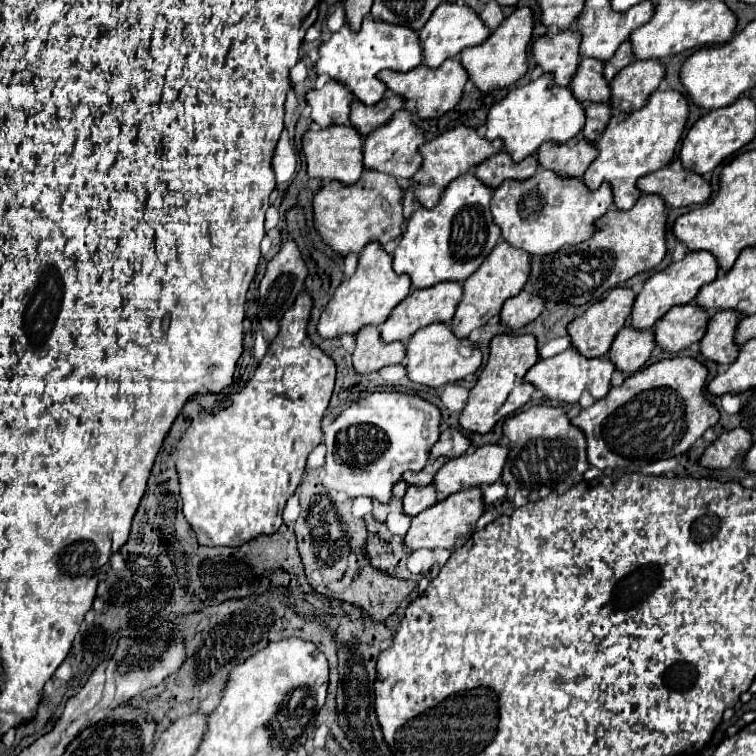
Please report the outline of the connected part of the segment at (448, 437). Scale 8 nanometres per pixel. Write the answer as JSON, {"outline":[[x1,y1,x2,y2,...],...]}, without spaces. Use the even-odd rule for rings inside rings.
{"outline":[[446,429,440,433,440,439,434,443,432,451,430,451,430,459,438,459,438,457,460,457,468,451,470,441,458,431,458,429]]}

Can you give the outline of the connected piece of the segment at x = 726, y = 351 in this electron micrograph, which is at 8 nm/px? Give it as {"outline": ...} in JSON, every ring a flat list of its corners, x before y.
{"outline":[[718,311,708,319,706,333,700,341,700,355,706,361,730,365,738,357,738,345,734,345,738,321,740,315,736,311]]}

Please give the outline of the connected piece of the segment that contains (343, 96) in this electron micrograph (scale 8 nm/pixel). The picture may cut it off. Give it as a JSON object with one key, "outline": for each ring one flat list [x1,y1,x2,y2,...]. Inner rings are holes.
{"outline":[[328,81,322,89,312,89,306,95,306,103,312,107,310,119,320,127,348,125,352,93,342,83]]}

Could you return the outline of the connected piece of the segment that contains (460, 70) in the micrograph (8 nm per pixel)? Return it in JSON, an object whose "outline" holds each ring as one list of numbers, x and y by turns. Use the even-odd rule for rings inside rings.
{"outline":[[448,59,438,69,428,69,424,65,418,65,416,69,406,71,406,73,382,71,380,81,384,81,384,85,394,95,398,95,406,101,410,101,410,99,416,101,416,115,420,119,436,119,436,117,442,117,446,111,454,109,454,105,460,101,464,83,468,81,468,75,466,75,466,69,460,65,458,59]]}

